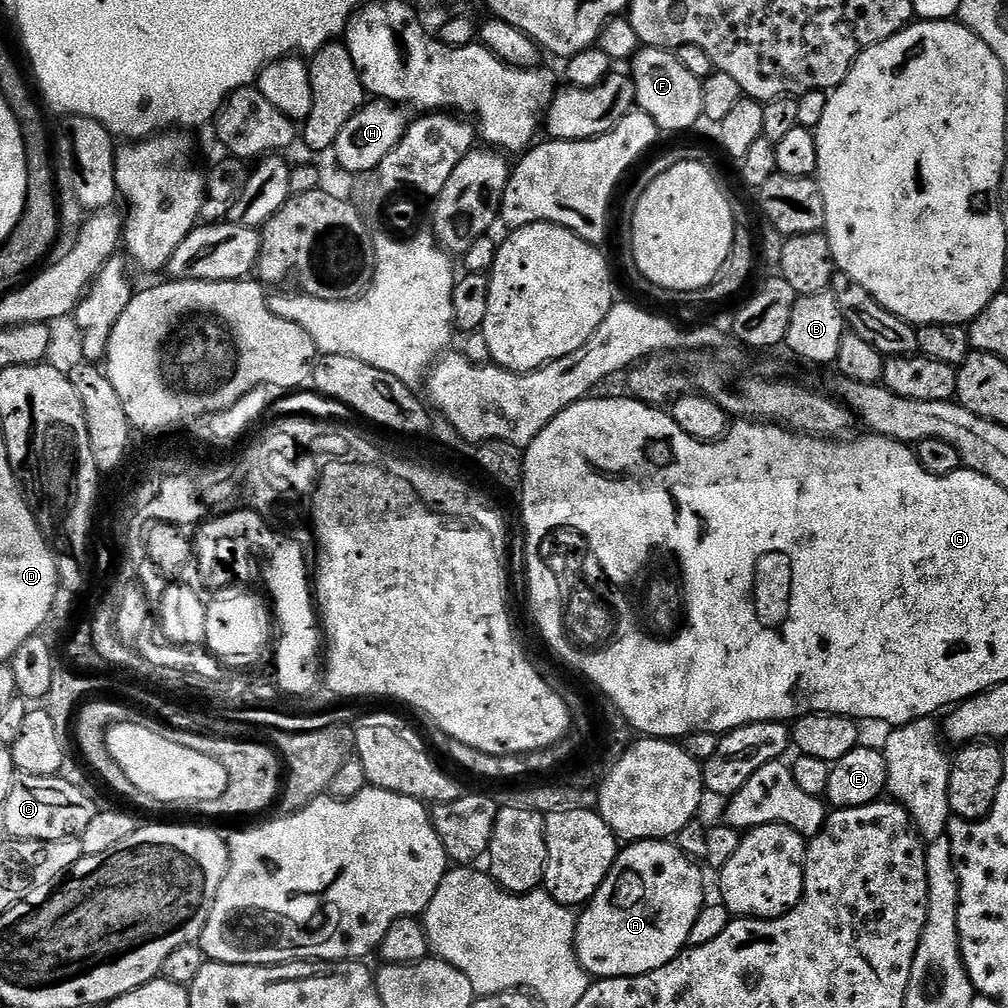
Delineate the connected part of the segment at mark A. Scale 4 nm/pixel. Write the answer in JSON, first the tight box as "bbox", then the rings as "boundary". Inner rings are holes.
{"bbox":[574,840,706,980],"boundary":[[[637,840],[629,843],[627,846],[621,847],[617,851],[614,866],[610,866],[610,874],[606,874],[602,886],[598,886],[598,890],[593,894],[591,900],[583,905],[581,912],[584,913],[579,913],[576,922],[574,951],[576,957],[580,959],[580,965],[585,968],[589,977],[609,980],[615,976],[641,976],[642,974],[650,974],[654,970],[658,970],[662,966],[669,964],[675,956],[679,956],[685,948],[689,947],[690,926],[694,926],[694,918],[698,918],[698,914],[706,903],[706,897],[704,897],[704,876],[700,873],[700,867],[701,865],[697,861],[690,859],[680,848],[676,847],[675,843],[667,840]]]}

